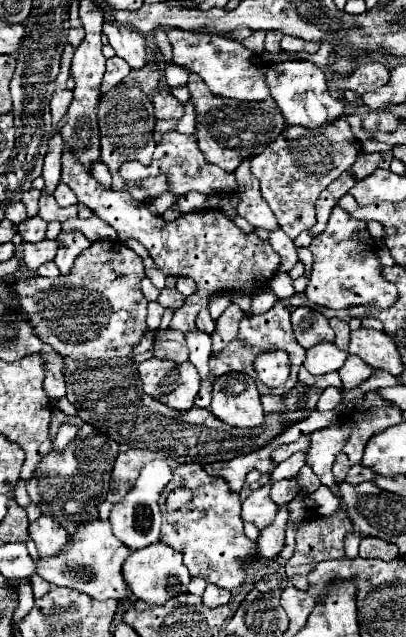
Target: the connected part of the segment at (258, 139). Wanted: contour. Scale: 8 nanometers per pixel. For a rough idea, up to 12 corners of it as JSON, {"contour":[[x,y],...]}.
{"contour":[[195,73],[187,87],[195,137],[233,173],[285,129],[275,101],[217,97]]}

